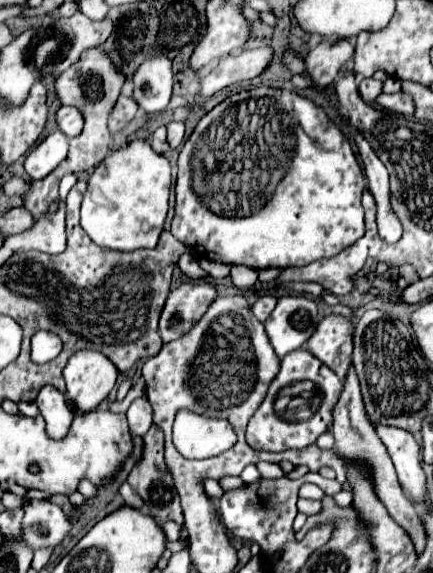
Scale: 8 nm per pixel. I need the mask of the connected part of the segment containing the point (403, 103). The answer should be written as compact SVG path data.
M399 91L399 93L393 93L393 95L385 95L381 93L379 99L375 101L377 105L381 105L383 109L387 111L393 111L393 113L403 113L403 115L413 115L413 99L411 95Z

